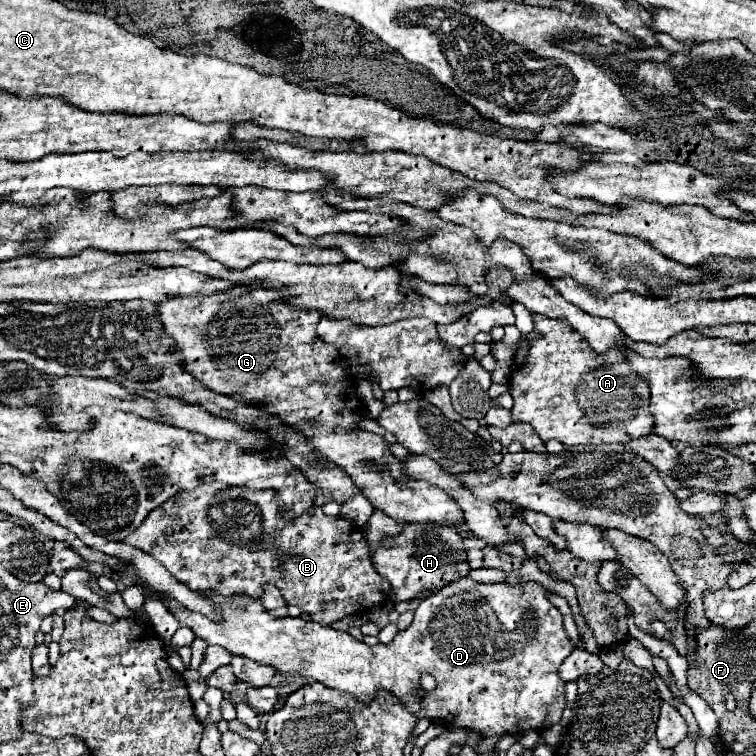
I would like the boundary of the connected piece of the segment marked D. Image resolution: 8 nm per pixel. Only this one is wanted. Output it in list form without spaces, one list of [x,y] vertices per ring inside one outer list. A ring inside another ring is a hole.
[[[470,578],[452,582],[452,586],[444,586],[444,590],[438,590],[432,596],[424,598],[414,612],[412,624],[404,632],[398,632],[390,644],[376,646],[368,646],[352,638],[348,632],[340,632],[330,626],[320,626],[312,620],[292,616],[274,618],[268,610],[264,610],[260,600],[254,600],[248,594],[222,596],[218,590],[204,590],[200,594],[214,602],[220,620],[210,620],[208,616],[192,612],[180,606],[176,600],[162,596],[162,602],[166,604],[168,612],[180,622],[180,626],[188,626],[196,634],[196,638],[202,638],[208,644],[218,644],[228,652],[246,656],[254,662],[274,666],[280,672],[306,676],[322,682],[328,688],[350,692],[360,702],[372,700],[378,688],[386,688],[394,696],[398,696],[400,702],[406,704],[406,708],[412,710],[416,716],[444,720],[450,726],[480,732],[484,740],[476,748],[478,754],[490,752],[502,734],[520,734],[530,728],[546,730],[554,726],[560,720],[562,710],[566,708],[566,682],[560,678],[558,668],[564,662],[564,658],[574,650],[574,646],[564,632],[562,614],[550,602],[550,592],[538,582],[480,584]],[[492,612],[498,618],[498,626],[492,626]],[[422,672],[428,672],[436,678],[436,690],[424,694],[420,702],[414,700],[410,692],[414,686],[420,686],[418,680]]]

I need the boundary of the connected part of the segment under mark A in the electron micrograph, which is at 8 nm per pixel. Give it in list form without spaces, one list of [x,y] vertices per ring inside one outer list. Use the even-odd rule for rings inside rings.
[[[534,314],[534,322],[536,322],[536,326],[534,326],[532,334],[520,338],[518,352],[516,352],[516,358],[514,358],[514,368],[512,368],[512,378],[510,378],[510,382],[512,382],[512,398],[514,398],[512,422],[528,422],[544,442],[556,438],[556,440],[560,440],[560,442],[566,444],[566,446],[578,446],[578,444],[594,444],[594,446],[596,446],[596,444],[604,444],[604,442],[608,442],[608,444],[610,444],[610,442],[628,442],[628,440],[632,440],[632,438],[640,438],[640,436],[646,436],[646,434],[652,432],[654,422],[652,422],[650,410],[644,410],[644,406],[648,406],[648,398],[650,398],[650,396],[648,396],[648,384],[646,384],[642,378],[638,378],[638,376],[628,368],[628,364],[626,364],[624,356],[620,354],[620,350],[614,348],[614,350],[608,350],[606,354],[596,354],[596,352],[590,348],[590,344],[588,344],[580,334],[576,334],[566,322],[562,322],[562,320],[552,320],[552,318],[544,318],[544,316],[540,316],[540,314]]]

